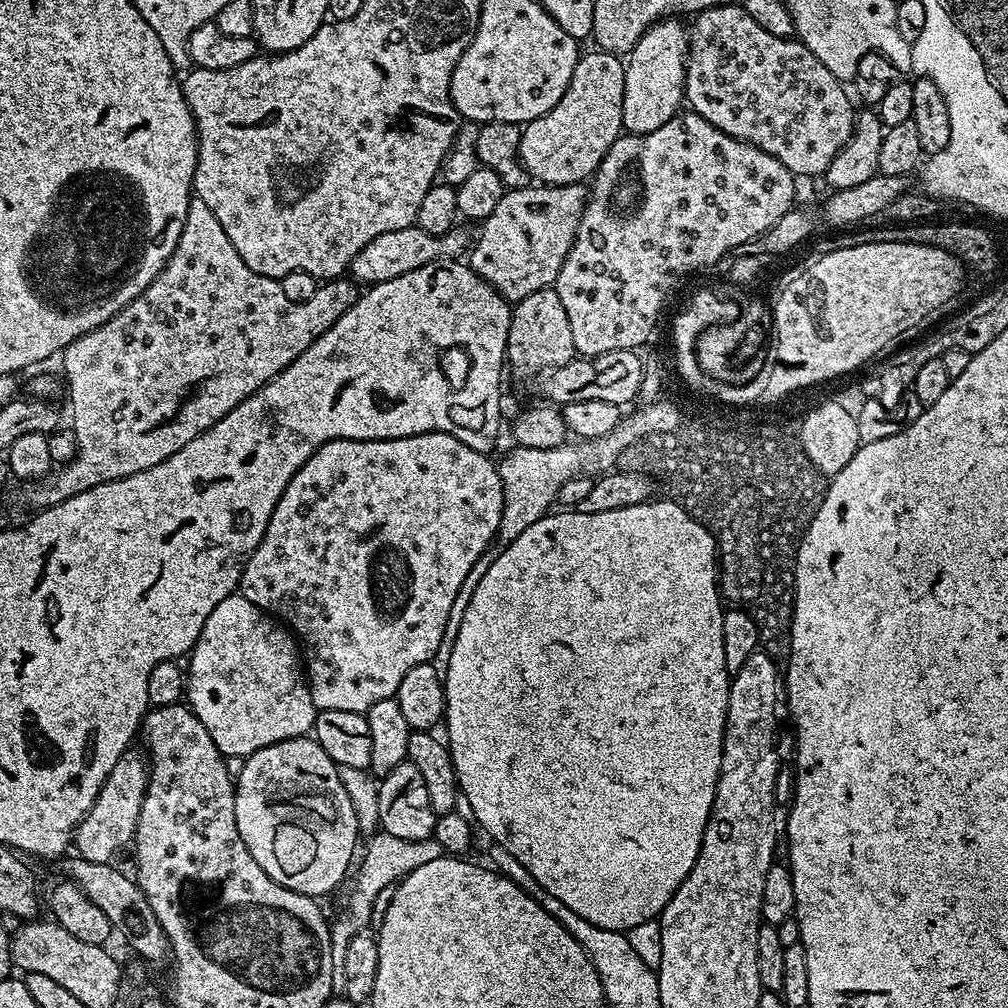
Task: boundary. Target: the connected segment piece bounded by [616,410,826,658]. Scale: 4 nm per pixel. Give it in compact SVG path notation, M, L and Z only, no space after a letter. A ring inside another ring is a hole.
M724 410L721 416L708 416L705 420L692 420L684 422L680 427L670 433L650 433L641 435L638 440L632 440L623 445L620 455L616 458L616 468L622 472L642 472L652 477L657 485L665 488L667 499L683 506L694 519L716 539L716 551L718 553L718 587L723 599L729 605L740 608L754 622L760 631L760 642L763 651L773 658L784 658L792 650L792 606L796 603L796 552L800 548L800 539L810 526L814 514L824 501L826 491L825 477L816 469L814 462L804 453L804 448L795 439L792 440L776 424L763 424L752 416L747 416L744 410Z

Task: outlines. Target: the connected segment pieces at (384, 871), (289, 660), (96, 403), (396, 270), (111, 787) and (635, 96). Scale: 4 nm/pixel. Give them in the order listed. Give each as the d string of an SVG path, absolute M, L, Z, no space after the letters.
M383 830L377 831L375 835L367 839L366 848L368 854L365 856L358 878L356 880L356 892L354 894L354 912L345 914L342 921L333 919L330 924L331 930L331 986L333 995L345 995L348 984L348 948L350 940L360 933L370 922L372 912L382 892L387 893L396 883L405 876L427 862L436 861L444 854L440 843L432 837L422 840L408 840L397 838Z
M239 594L230 595L222 602L218 602L218 606L214 606L214 611L206 618L206 626L202 626L202 634L198 634L198 642L193 646L186 660L186 704L200 719L202 726L206 726L206 734L214 738L214 746L218 746L218 750L225 758L230 756L247 758L271 744L277 744L295 736L309 735L313 731L318 711L312 701L308 681L302 675L302 652L298 647L297 637L283 623L273 619L263 608L254 606L254 602L250 602Z
M193 198L188 204L188 213L184 219L182 234L178 238L178 246L166 262L166 266L158 274L158 278L154 278L154 282L150 282L150 286L146 286L146 290L142 290L142 294L138 294L138 298L134 298L134 302L125 304L120 311L109 316L94 331L82 334L82 338L70 342L70 346L64 348L62 353L64 376L62 375L62 380L66 385L66 396L68 392L68 408L72 411L70 427L76 436L76 453L72 460L69 460L57 471L60 473L56 472L48 480L53 479L49 484L36 482L29 487L32 489L28 492L28 500L33 504L33 509L49 508L51 504L69 500L74 494L82 494L82 490L90 490L102 482L126 478L130 474L138 474L138 470L150 470L150 466L158 466L158 462L166 462L166 458L170 458L170 454L178 454L178 450L182 450L182 446L186 446L186 442L190 442L198 434L210 430L210 426L214 426L214 422L226 418L226 414L230 410L234 410L234 406L238 406L246 398L250 398L250 394L254 394L266 382L273 380L286 366L290 366L290 362L294 362L294 358L298 358L298 354L302 354L302 350L306 350L323 332L330 330L330 326L334 326L334 322L338 322L338 318L342 318L342 314L346 314L346 310L350 310L350 306L354 306L357 295L357 285L351 279L337 278L321 283L317 287L314 298L288 300L278 280L271 280L268 276L258 274L254 270L250 270L250 266L246 266L246 262L242 262L238 250L234 250L234 242L230 242L230 238L226 238L226 230L222 230L222 222L218 222L218 218L214 218L210 206L206 206L206 202Z
M415 226L390 230L386 234L378 234L374 242L366 242L366 246L362 246L362 250L352 260L350 276L360 286L381 284L390 278L398 278L398 274L410 274L410 270L418 270L435 260L463 257L469 251L473 240L473 233L471 231L468 233L463 226L452 228L441 236L426 234L426 230Z
M129 750L122 754L120 761L110 770L98 798L94 798L94 806L84 816L84 820L76 827L74 848L82 859L90 862L109 863L115 861L120 848L133 843L138 826L138 814L142 810L142 802L148 793L149 765L143 751Z
M676 18L660 21L627 53L624 66L624 97L622 98L622 129L627 135L650 134L658 126L666 126L681 111L684 98L684 66L688 58L688 33Z

